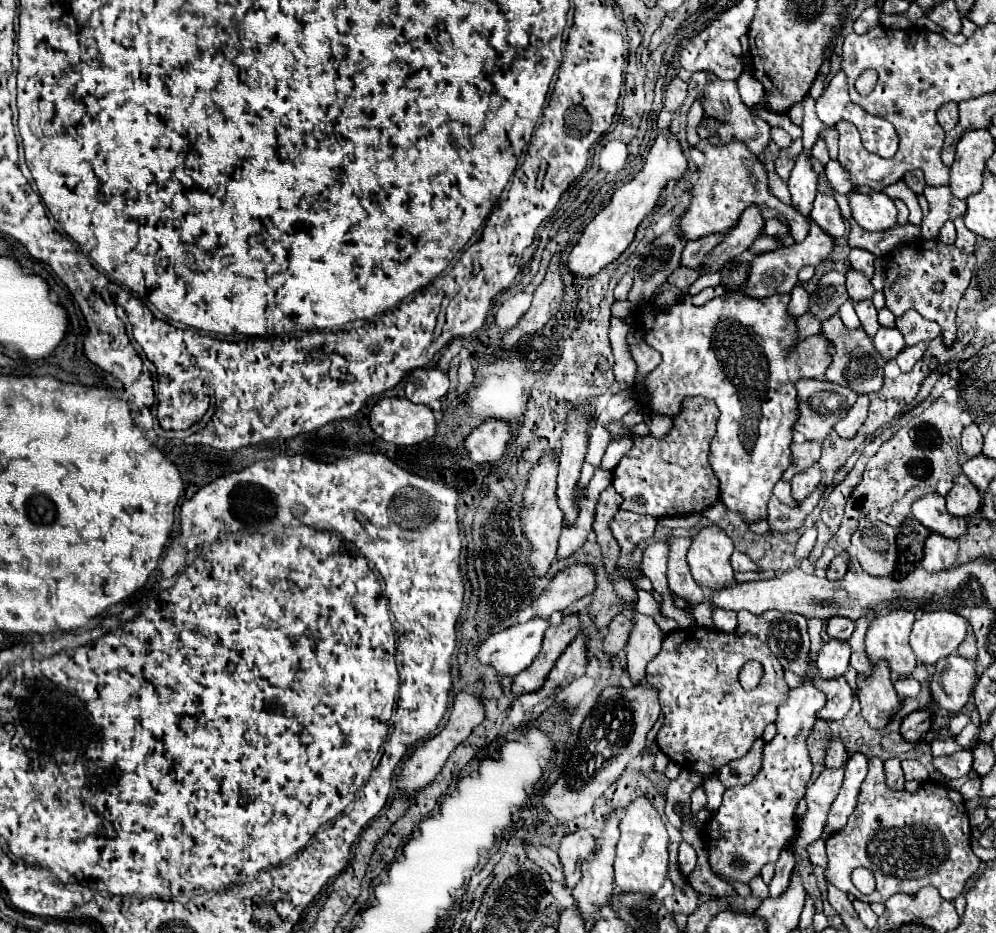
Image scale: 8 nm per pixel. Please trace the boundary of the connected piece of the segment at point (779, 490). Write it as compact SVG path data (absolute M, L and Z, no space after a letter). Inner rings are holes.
M778 481L778 483L774 485L774 497L778 497L778 501L784 503L784 505L790 505L790 507L796 505L796 503L792 503L790 483L786 483L786 481Z

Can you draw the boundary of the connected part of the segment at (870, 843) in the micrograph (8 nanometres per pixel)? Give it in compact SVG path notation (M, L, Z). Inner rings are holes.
M870 757L868 777L860 789L860 799L854 813L848 817L844 829L836 831L826 841L828 867L826 877L842 891L852 893L858 901L864 903L884 903L896 893L916 893L926 885L934 885L946 901L956 899L964 893L968 879L972 879L980 867L980 859L970 849L970 823L962 795L942 783L924 781L918 791L910 793L906 789L888 789L884 781L884 761L880 757ZM856 867L868 867L876 877L876 889L870 895L862 895L850 881L850 873Z

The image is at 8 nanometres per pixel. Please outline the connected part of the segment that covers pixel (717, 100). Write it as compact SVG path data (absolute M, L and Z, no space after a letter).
M716 79L716 81L708 83L706 89L704 89L702 101L704 101L706 115L712 115L712 117L718 117L718 119L724 121L724 127L720 127L718 131L710 131L710 129L706 129L706 127L700 125L700 127L698 127L698 135L700 135L702 139L706 139L706 137L710 137L710 135L718 135L718 137L722 139L722 143L728 143L730 137L736 137L736 139L744 141L744 143L748 145L748 149L752 149L754 155L760 155L760 153L766 149L766 145L768 145L768 141L770 141L771 127L762 117L758 117L758 115L752 111L752 107L744 105L744 101L740 99L738 83L736 83L736 81L720 81L720 79Z

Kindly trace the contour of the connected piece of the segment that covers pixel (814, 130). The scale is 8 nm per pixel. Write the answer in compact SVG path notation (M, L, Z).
M809 94L805 98L803 109L802 141L804 141L804 151L810 151L818 139L819 132L827 126L818 119L815 113L815 101Z

